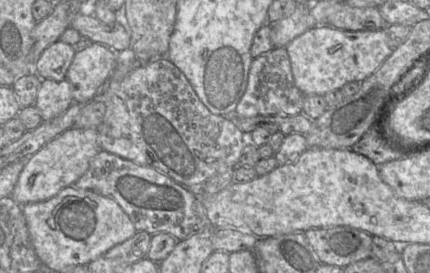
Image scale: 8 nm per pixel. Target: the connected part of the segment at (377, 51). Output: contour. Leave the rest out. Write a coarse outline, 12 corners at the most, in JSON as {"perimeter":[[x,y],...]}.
{"perimeter":[[315,25],[285,46],[306,95],[362,82],[391,55],[384,29]]}

